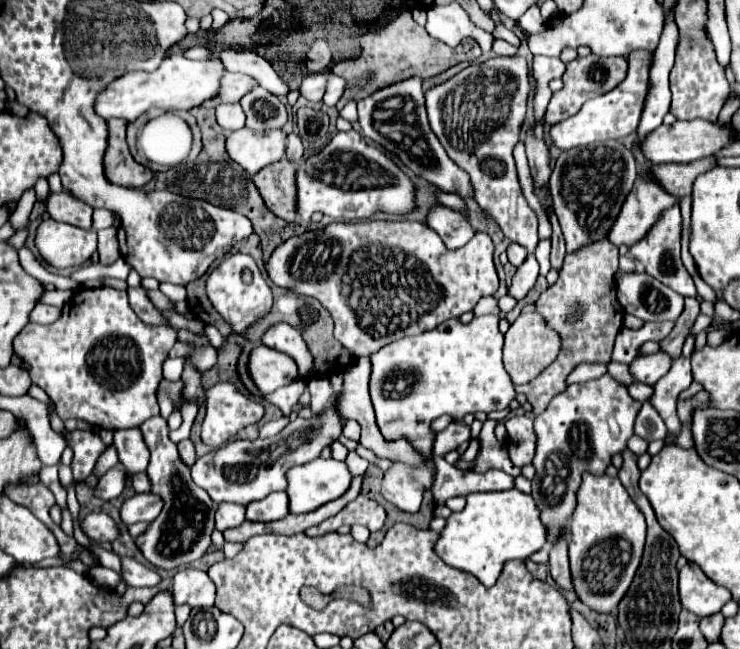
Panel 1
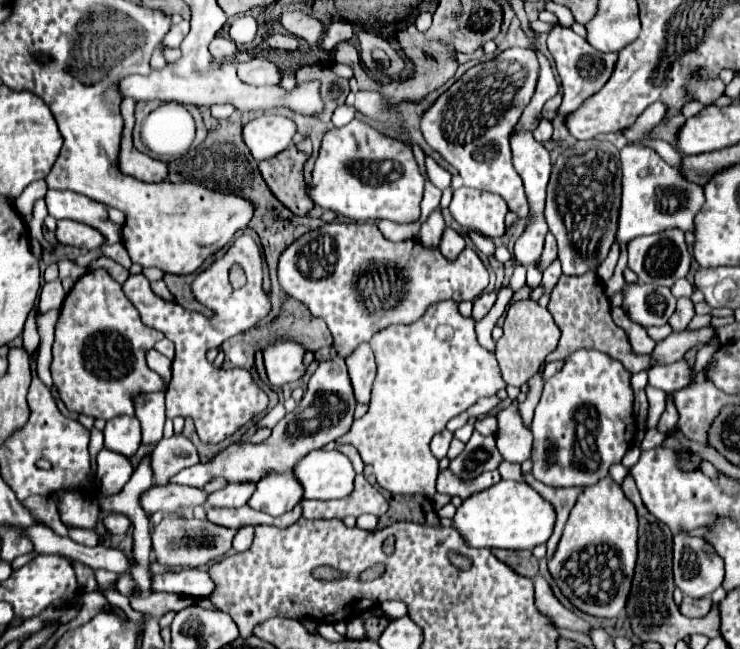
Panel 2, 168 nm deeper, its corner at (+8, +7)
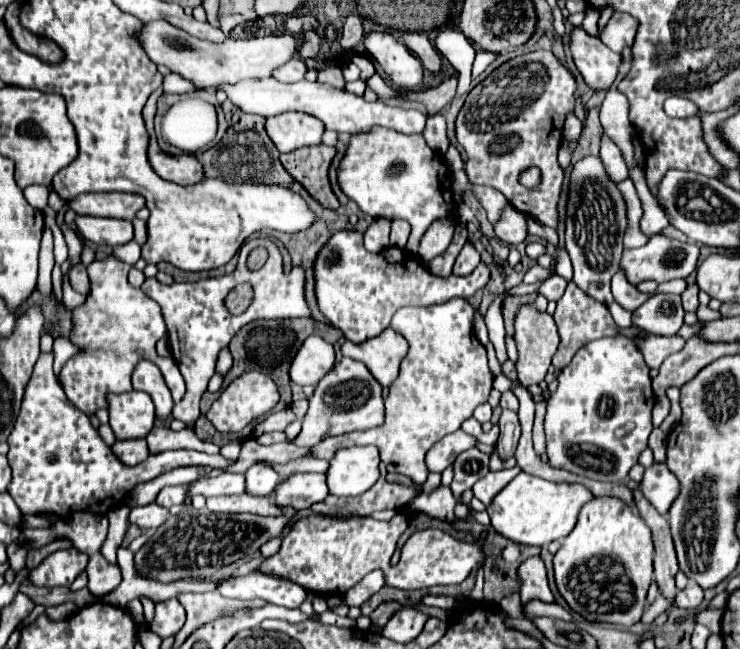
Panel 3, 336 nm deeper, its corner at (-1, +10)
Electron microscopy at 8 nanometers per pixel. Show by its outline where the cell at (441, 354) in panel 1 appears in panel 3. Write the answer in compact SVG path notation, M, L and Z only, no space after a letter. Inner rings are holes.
M451 299L441 305L429 307L403 307L391 319L391 329L403 335L409 343L409 351L401 361L399 377L389 387L389 395L385 399L385 423L379 427L371 427L365 431L351 431L347 435L327 437L323 443L311 449L311 457L331 459L335 449L353 447L353 445L375 445L379 449L379 457L385 463L389 473L399 473L413 479L417 485L425 483L429 469L425 465L425 455L447 433L453 433L461 427L465 419L469 419L477 405L487 403L489 393L493 389L493 371L487 363L487 351L479 343L473 333L473 307L467 299Z

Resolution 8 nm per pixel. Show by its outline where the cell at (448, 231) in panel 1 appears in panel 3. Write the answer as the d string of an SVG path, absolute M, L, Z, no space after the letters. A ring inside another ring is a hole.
M467 241L467 243L463 245L463 249L459 251L457 259L455 259L453 273L455 273L455 275L467 275L467 273L471 273L471 271L479 265L479 261L481 261L479 251L473 247L473 243Z

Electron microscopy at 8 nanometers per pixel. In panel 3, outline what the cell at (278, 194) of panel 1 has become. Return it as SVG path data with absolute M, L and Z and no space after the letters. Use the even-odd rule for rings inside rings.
M313 145L285 153L279 157L279 161L287 169L287 173L297 183L301 183L321 207L337 209L339 201L335 199L327 179L327 167L333 157L335 157L335 147Z

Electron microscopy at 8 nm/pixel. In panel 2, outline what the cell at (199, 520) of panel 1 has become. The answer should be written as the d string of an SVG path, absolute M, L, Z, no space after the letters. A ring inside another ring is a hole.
M148 392L134 396L136 418L142 424L142 444L154 446L162 440L164 428L164 392Z

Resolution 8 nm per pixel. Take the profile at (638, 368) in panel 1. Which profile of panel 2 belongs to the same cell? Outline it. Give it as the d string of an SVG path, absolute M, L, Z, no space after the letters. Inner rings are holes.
M704 326L698 330L682 330L672 332L666 340L658 342L652 352L652 366L654 364L672 364L684 358L690 348L704 346L716 338L716 330L712 326Z

